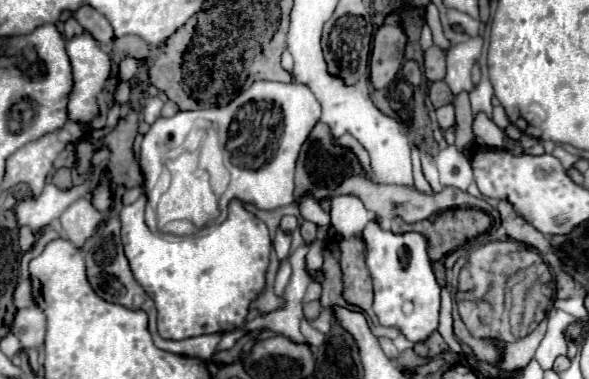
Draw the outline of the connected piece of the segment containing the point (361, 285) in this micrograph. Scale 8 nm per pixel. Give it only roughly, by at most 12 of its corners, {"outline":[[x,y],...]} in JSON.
{"outline":[[336,236],[342,296],[366,312],[372,306],[372,280],[364,260],[364,240]]}

